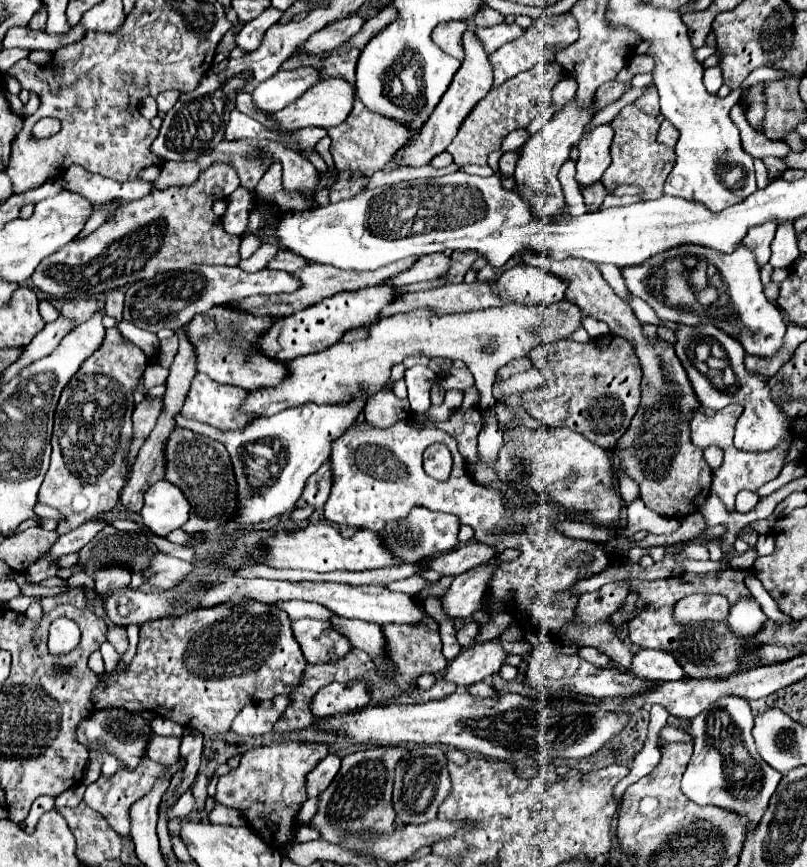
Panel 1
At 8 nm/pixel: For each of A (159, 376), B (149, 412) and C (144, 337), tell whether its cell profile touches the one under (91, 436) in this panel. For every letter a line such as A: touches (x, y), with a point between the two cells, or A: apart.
A: touches (142, 376)
B: touches (130, 441)
C: touches (129, 340)

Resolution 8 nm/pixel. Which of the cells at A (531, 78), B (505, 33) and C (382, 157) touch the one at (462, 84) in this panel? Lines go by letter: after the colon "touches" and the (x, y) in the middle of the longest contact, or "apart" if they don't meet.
A: touches (465, 117)
B: touches (480, 41)
C: touches (402, 146)

